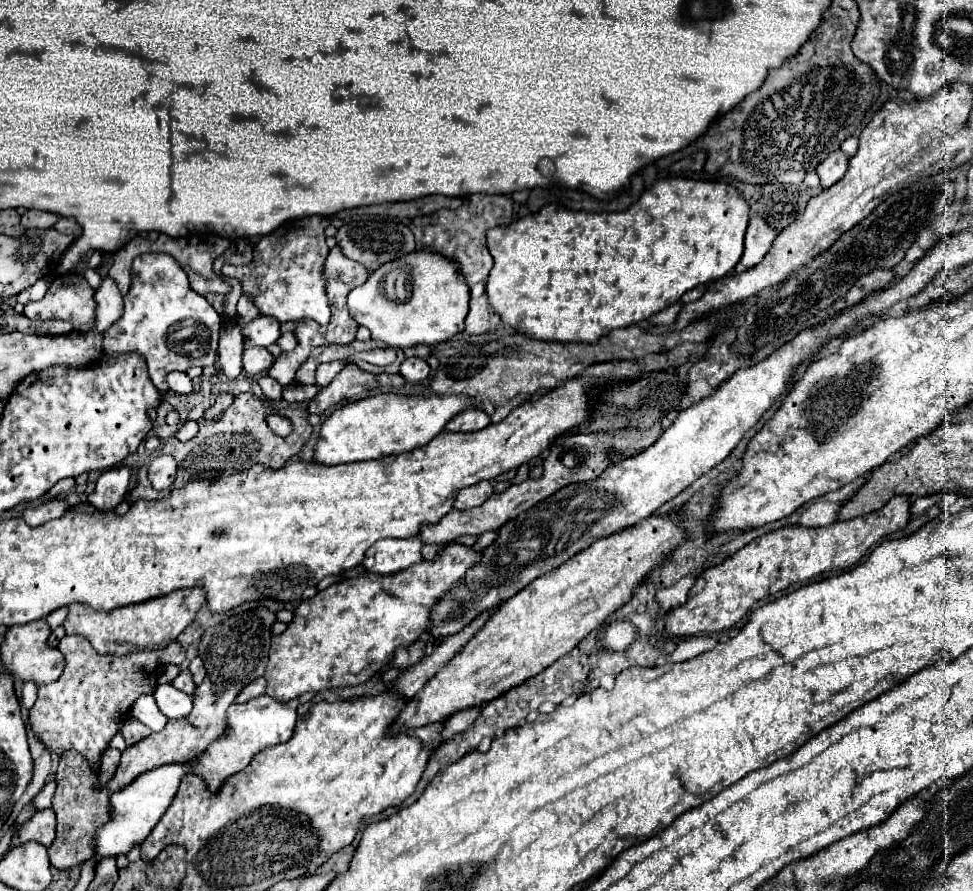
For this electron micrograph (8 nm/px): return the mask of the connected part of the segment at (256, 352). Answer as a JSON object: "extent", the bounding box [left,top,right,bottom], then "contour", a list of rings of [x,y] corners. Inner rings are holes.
{"extent":[243,348,275,374],"contour":[[[247,348],[243,352],[243,370],[247,374],[261,374],[269,370],[275,362],[275,356],[267,348]]]}

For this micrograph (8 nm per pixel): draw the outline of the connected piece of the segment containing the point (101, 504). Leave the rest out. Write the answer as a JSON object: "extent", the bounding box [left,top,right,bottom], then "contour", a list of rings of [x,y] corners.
{"extent":[87,466,133,510],"contour":[[[117,466],[105,470],[99,480],[93,494],[87,496],[87,500],[97,510],[113,510],[121,500],[125,500],[125,494],[129,490],[133,470],[129,466]]]}

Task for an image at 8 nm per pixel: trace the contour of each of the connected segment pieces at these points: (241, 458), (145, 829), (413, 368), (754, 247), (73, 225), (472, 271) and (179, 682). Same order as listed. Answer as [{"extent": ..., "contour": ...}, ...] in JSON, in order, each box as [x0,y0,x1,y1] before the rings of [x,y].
[{"extent":[129,394,313,500],"contour":[[[239,394],[235,396],[235,402],[227,408],[227,412],[221,416],[219,422],[207,422],[207,420],[197,420],[199,424],[199,434],[187,442],[179,442],[177,438],[169,438],[169,442],[163,444],[163,448],[159,452],[163,454],[171,454],[177,462],[179,462],[179,470],[175,476],[175,484],[167,490],[157,492],[149,478],[147,478],[147,466],[141,464],[137,468],[137,486],[131,490],[131,498],[129,500],[137,500],[137,498],[147,498],[147,500],[159,500],[165,498],[173,488],[181,488],[185,486],[189,480],[197,478],[197,476],[207,476],[207,474],[221,474],[225,470],[245,470],[253,464],[267,464],[271,468],[283,468],[283,464],[293,458],[309,440],[313,426],[307,422],[309,412],[305,408],[281,408],[277,410],[281,416],[291,418],[295,430],[287,436],[281,438],[277,434],[273,434],[273,430],[269,430],[265,416],[271,414],[273,410],[269,408],[269,404],[261,402],[259,398],[255,398],[253,394]]]},{"extent":[95,766,187,862],"contour":[[[161,766],[149,774],[143,774],[141,778],[135,778],[125,790],[111,796],[113,806],[113,818],[97,832],[95,838],[95,858],[97,862],[105,856],[119,856],[127,854],[133,844],[141,844],[145,836],[153,830],[153,826],[161,820],[165,810],[169,808],[177,786],[181,778],[185,778],[187,770],[185,766]]]},{"extent":[401,356,431,382],"contour":[[[417,356],[405,358],[405,362],[401,364],[401,376],[407,382],[423,382],[429,376],[429,372],[431,372],[429,364],[423,358],[417,358]]]},{"extent":[731,216,777,274],"contour":[[[753,216],[749,220],[749,228],[745,234],[745,252],[741,256],[741,262],[733,268],[731,274],[741,274],[741,272],[757,266],[769,252],[775,236],[777,236],[777,232],[763,218]]]},{"extent":[55,218,81,236],"contour":[[[59,218],[59,222],[55,224],[55,228],[61,234],[73,234],[73,236],[79,236],[81,234],[81,226],[73,218]]]},{"extent":[409,194,513,286],"contour":[[[473,194],[463,198],[463,206],[457,210],[439,210],[435,214],[413,218],[409,228],[415,234],[417,250],[431,250],[449,260],[455,260],[461,268],[465,282],[473,286],[477,282],[485,282],[493,268],[493,258],[485,244],[485,234],[489,228],[505,224],[505,216],[513,216],[513,202],[509,196]]]},{"extent":[171,670,195,694],"contour":[[[183,670],[183,672],[171,682],[171,686],[175,686],[177,690],[181,690],[181,692],[185,692],[185,694],[193,694],[193,692],[195,692],[195,684],[193,684],[193,678],[191,678],[189,670]]]}]

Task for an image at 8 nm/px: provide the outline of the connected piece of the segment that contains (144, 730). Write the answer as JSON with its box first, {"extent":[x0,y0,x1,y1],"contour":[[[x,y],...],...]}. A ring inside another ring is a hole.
{"extent":[121,720,151,746],"contour":[[[125,720],[121,724],[121,734],[123,734],[127,746],[135,746],[139,740],[143,740],[151,734],[151,728],[141,724],[139,720]]]}

